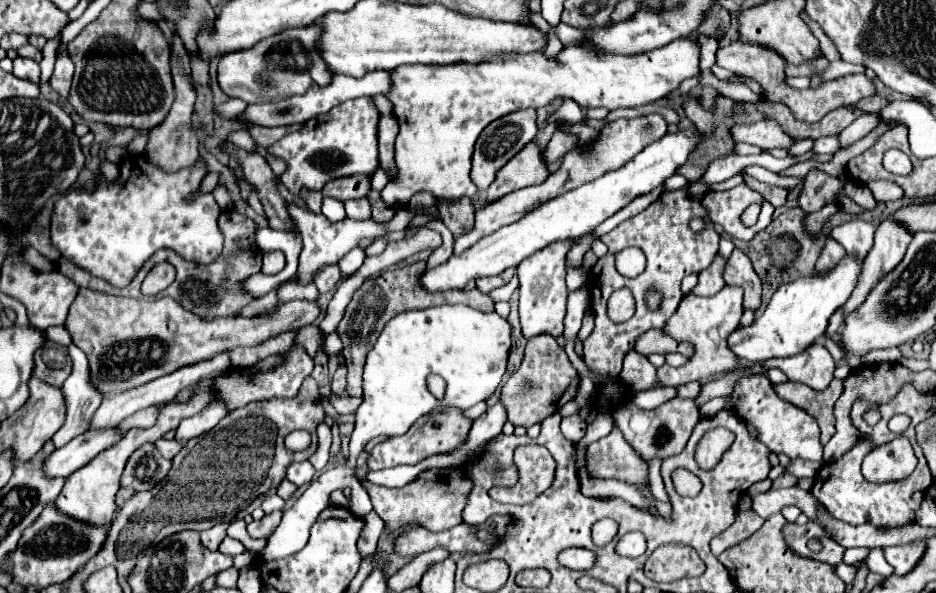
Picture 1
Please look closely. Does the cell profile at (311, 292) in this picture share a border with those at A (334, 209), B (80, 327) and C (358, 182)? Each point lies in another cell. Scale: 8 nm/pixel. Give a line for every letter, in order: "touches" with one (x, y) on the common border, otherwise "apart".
A: apart
B: touches (298, 299)
C: apart

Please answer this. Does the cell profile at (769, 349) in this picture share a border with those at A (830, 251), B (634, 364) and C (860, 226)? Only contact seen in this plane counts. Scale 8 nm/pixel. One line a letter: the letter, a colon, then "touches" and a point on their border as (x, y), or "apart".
A: touches (830, 269)
B: apart
C: touches (854, 257)

